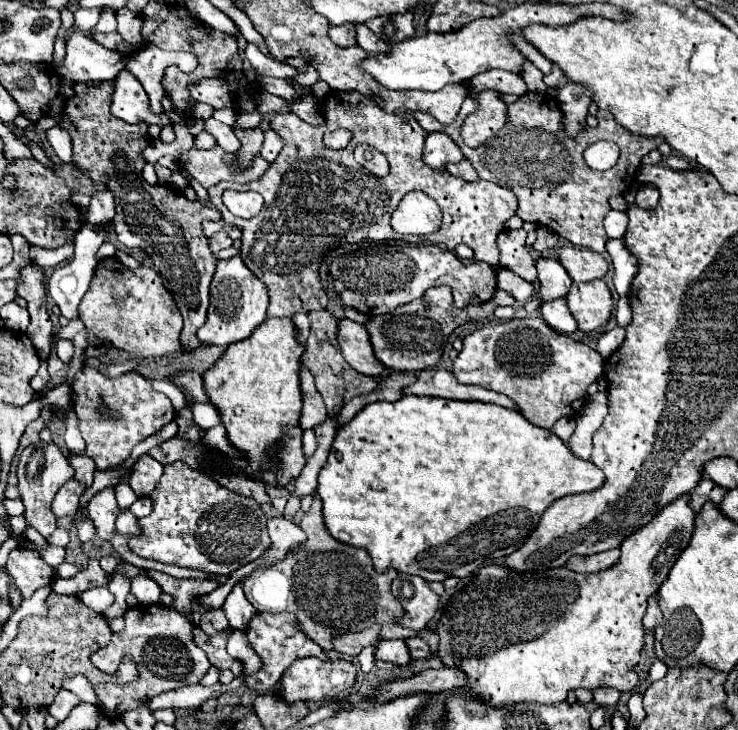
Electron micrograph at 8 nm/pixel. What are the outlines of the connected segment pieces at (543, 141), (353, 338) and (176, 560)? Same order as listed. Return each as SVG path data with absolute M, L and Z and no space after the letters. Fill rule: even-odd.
M526 93L522 95L516 103L508 105L508 121L506 121L506 129L502 133L502 129L492 137L488 139L484 145L480 147L468 147L462 137L460 137L460 127L466 119L466 115L470 115L472 111L476 111L476 101L472 97L468 97L464 103L462 103L462 109L458 113L458 117L450 123L450 125L444 125L440 121L436 121L432 115L426 115L426 113L414 113L414 117L418 117L418 123L428 131L444 131L448 133L454 143L462 149L464 157L470 159L470 163L474 165L476 173L480 179L486 179L486 181L494 181L496 185L502 185L504 189L510 189L516 199L518 199L518 209L516 209L516 215L522 219L522 221L530 221L530 223L536 223L536 225L544 225L548 227L552 233L568 239L570 243L574 243L576 247L584 247L584 249L590 249L590 251L596 251L596 253L606 253L606 233L604 233L604 217L606 213L610 211L610 205L608 205L608 199L614 197L614 195L624 195L628 189L632 189L632 185L636 183L636 169L640 169L640 159L642 155L658 149L658 145L664 141L664 137L644 137L644 135L634 135L630 131L626 131L622 125L616 123L614 115L610 111L600 111L596 115L598 119L598 125L596 127L590 127L586 125L576 137L570 137L566 135L564 127L562 127L562 119L564 119L564 113L558 105L558 101L550 95L550 93ZM600 139L608 139L608 141L614 141L618 147L620 147L620 173L604 173L604 171L596 171L596 169L590 169L582 157L584 149Z
M342 319L338 343L340 343L340 349L350 367L354 367L358 373L364 373L370 377L382 377L386 367L384 367L384 363L380 363L374 357L370 335L364 325L358 325L350 319Z
M184 461L166 465L166 473L150 497L154 499L154 511L140 519L142 533L128 537L130 549L140 557L214 575L230 575L258 559L272 543L258 501L214 483L210 477L190 469Z

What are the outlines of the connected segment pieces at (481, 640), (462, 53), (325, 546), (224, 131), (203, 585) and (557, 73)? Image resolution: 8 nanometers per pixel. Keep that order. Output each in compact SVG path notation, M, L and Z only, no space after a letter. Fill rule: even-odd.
M690 493L686 495L680 495L676 497L672 503L668 503L662 511L658 511L654 515L654 519L650 523L646 523L642 529L634 531L632 535L628 535L619 546L620 559L616 565L612 565L610 569L602 571L602 573L596 573L592 577L582 577L580 573L574 573L570 571L568 567L558 567L558 569L548 569L548 571L536 571L536 573L524 573L524 575L518 575L502 565L488 565L488 567L482 567L476 577L466 583L464 587L460 587L452 599L446 603L446 607L442 609L442 615L438 619L438 625L436 625L436 633L440 637L440 647L438 647L438 655L440 659L444 661L446 667L460 667L462 671L466 671L466 677L468 677L468 683L464 687L464 691L472 693L472 695L478 695L482 697L484 701L490 701L490 705L508 705L508 703L518 703L518 701L536 701L536 703L544 703L544 705L554 705L554 703L562 703L566 701L566 695L568 691L572 689L596 689L596 687L614 687L618 691L632 691L638 683L638 675L634 673L634 667L640 659L640 649L644 645L644 627L642 627L642 617L644 617L644 611L646 611L646 603L648 603L648 597L652 593L658 591L658 587L664 583L664 579L668 577L668 571L672 569L672 565L676 563L676 557L682 553L682 549L686 549L686 545L690 543L690 537L694 533L694 517L696 513L690 509ZM510 591L518 591L522 595L522 605L518 605L516 609L512 611L504 611L502 609L502 599L506 599L506 595L510 595Z
M522 3L514 9L508 9L500 17L478 19L452 33L424 33L420 37L406 39L404 43L396 45L388 55L372 57L364 61L360 67L370 71L374 79L388 89L422 89L422 91L438 91L448 83L462 83L490 69L520 73L522 65L526 63L526 57L510 41L512 33L520 33L524 27L532 23L560 27L560 25L570 25L582 17L606 17L614 21L626 21L624 9L606 3L588 3L588 5Z
M316 491L312 497L314 501L310 511L304 513L300 521L300 529L306 533L306 541L292 547L288 555L274 565L258 571L254 569L254 573L242 581L246 599L252 603L252 607L256 611L268 613L294 613L304 633L308 633L326 653L334 651L334 637L342 633L364 631L374 623L382 625L382 639L418 637L418 631L398 625L398 619L404 617L404 609L390 591L390 581L396 577L396 569L390 567L388 571L378 573L366 549L350 547L332 539L322 521L320 497Z
M210 117L206 121L206 131L212 133L216 137L218 145L222 145L226 151L238 151L240 149L240 139L234 135L232 127L228 127L228 125L224 125L224 123Z
M150 571L150 577L154 577L154 581L158 581L158 585L162 587L164 593L170 593L174 597L172 607L182 613L190 613L192 597L220 587L220 583L216 579L176 579L176 577L160 573L160 571Z
M552 65L552 71L544 77L544 83L548 85L548 87L564 87L566 83L568 83L568 77L564 77L564 71L562 69L558 69L556 65Z

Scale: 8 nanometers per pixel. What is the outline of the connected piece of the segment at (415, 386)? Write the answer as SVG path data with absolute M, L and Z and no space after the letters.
M436 367L420 371L416 383L406 385L402 389L402 395L428 395L428 397L444 397L444 399L460 399L460 401L482 401L482 403L496 403L514 409L512 401L506 395L498 395L494 391L476 385L462 385L452 377L450 371Z

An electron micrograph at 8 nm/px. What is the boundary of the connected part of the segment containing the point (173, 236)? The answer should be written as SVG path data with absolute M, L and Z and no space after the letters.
M84 81L84 83L74 83L72 89L74 89L74 95L66 99L66 105L60 113L60 123L58 123L58 127L68 131L72 137L72 153L74 153L72 165L76 169L84 171L92 181L106 183L108 189L114 193L114 201L116 201L116 217L112 221L114 233L122 245L140 247L142 251L148 253L148 257L152 257L156 271L162 273L164 285L174 295L176 305L184 317L184 329L180 333L180 343L182 343L182 349L190 353L200 345L196 331L206 321L208 287L210 287L210 281L212 281L212 275L214 275L214 269L218 263L218 259L214 257L214 253L208 247L206 235L202 233L202 221L204 219L220 219L220 213L212 207L202 205L200 201L194 201L194 203L186 201L184 195L174 193L168 187L148 185L142 179L142 169L146 165L142 151L152 143L152 139L148 135L148 125L144 121L140 121L138 125L132 125L132 123L126 123L110 113L114 83L110 83L110 81Z

